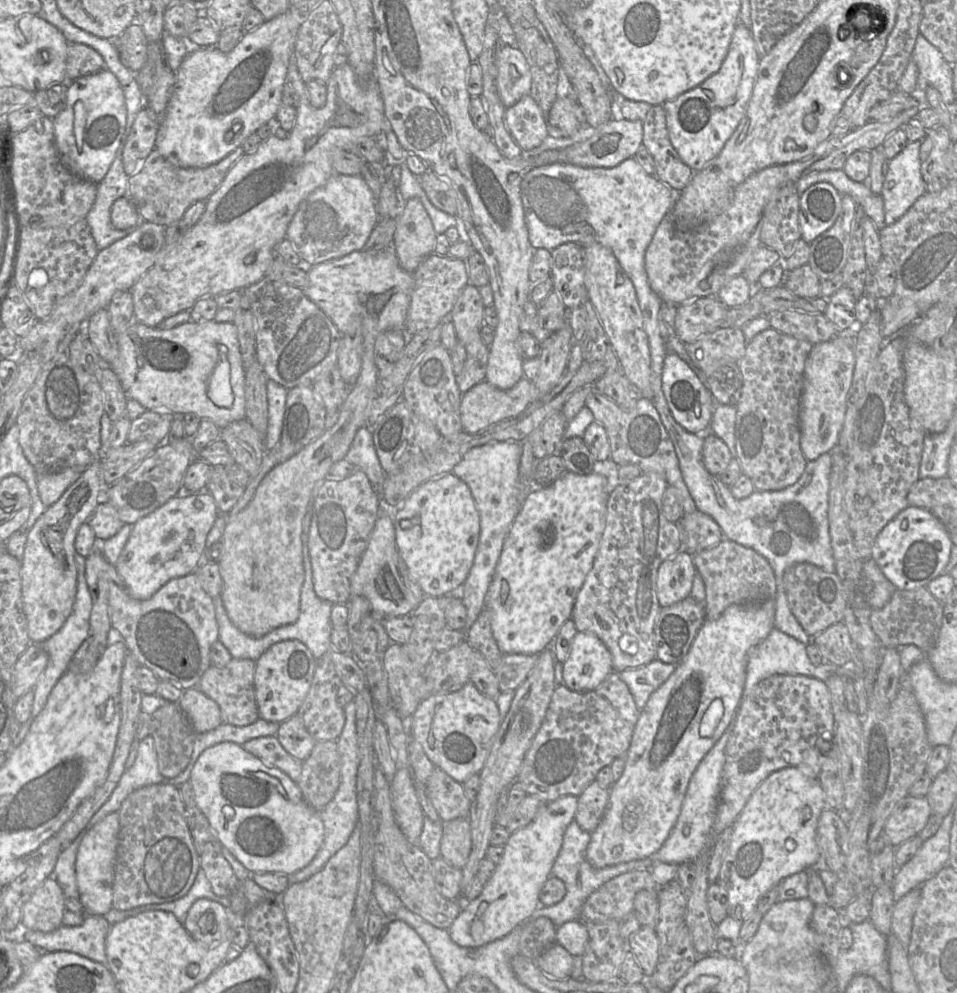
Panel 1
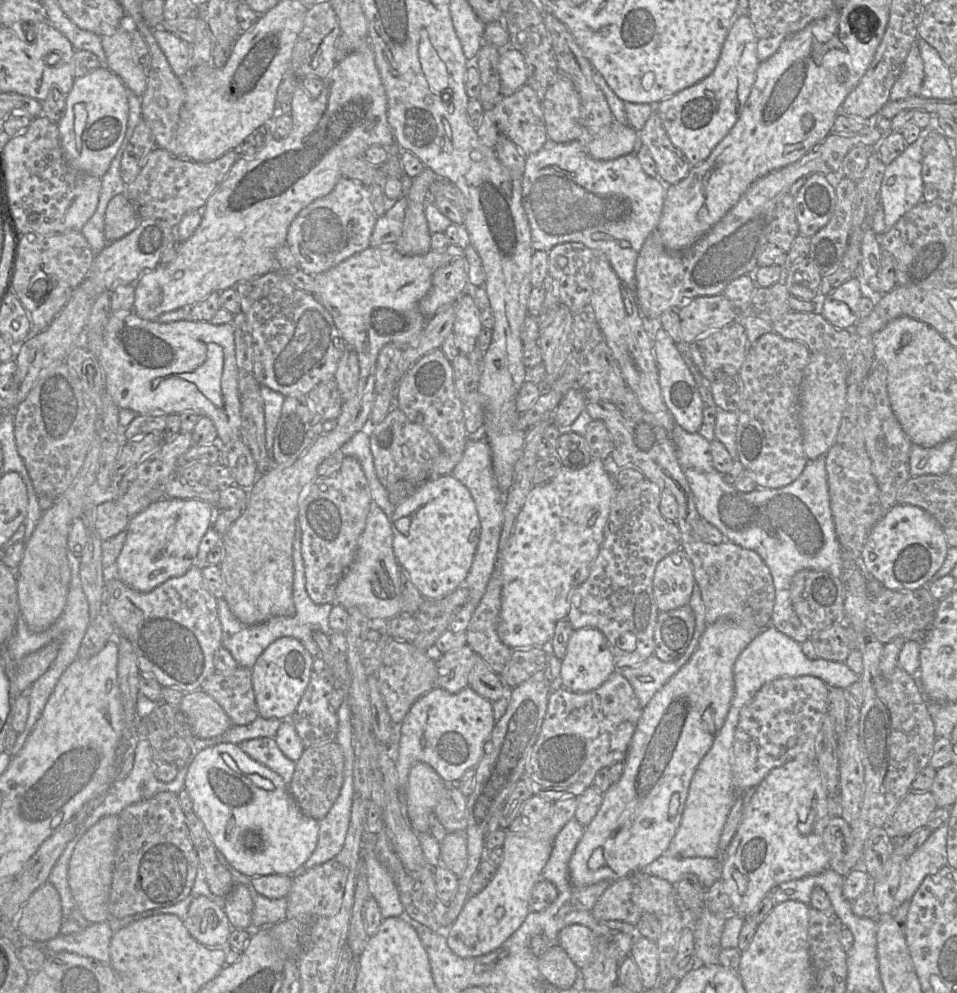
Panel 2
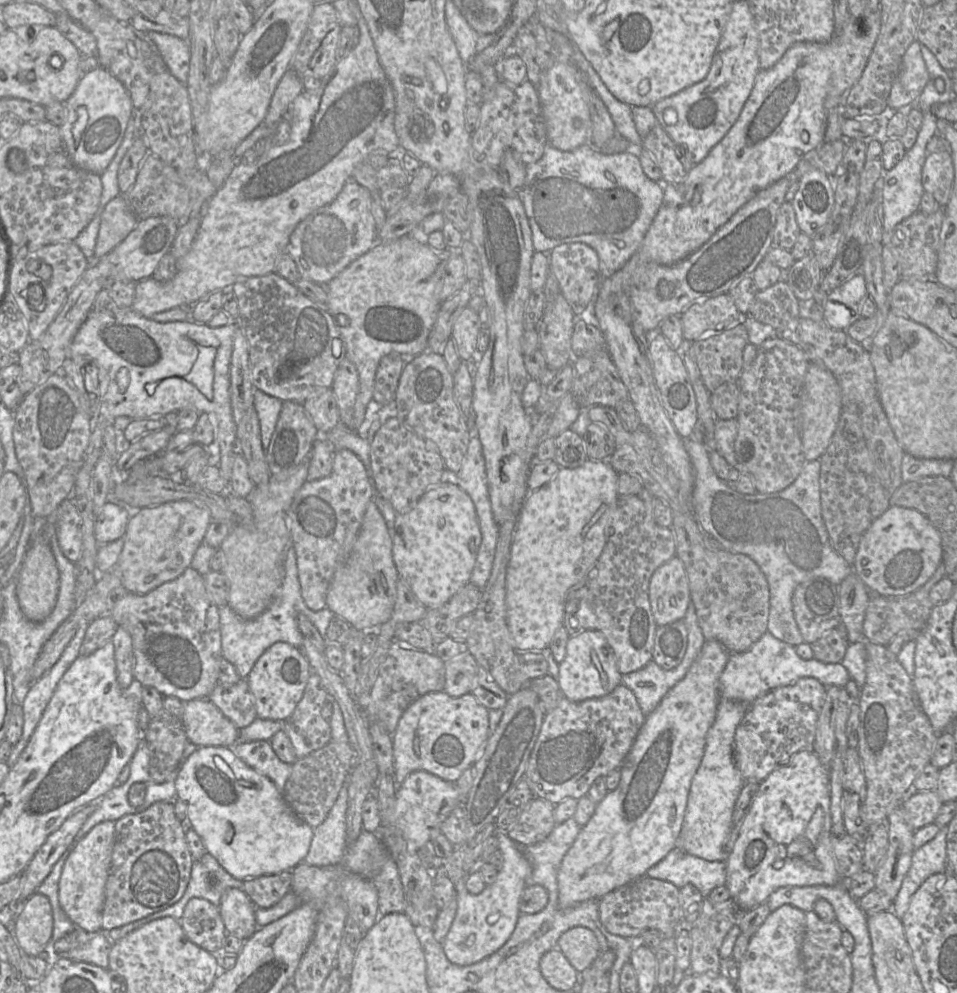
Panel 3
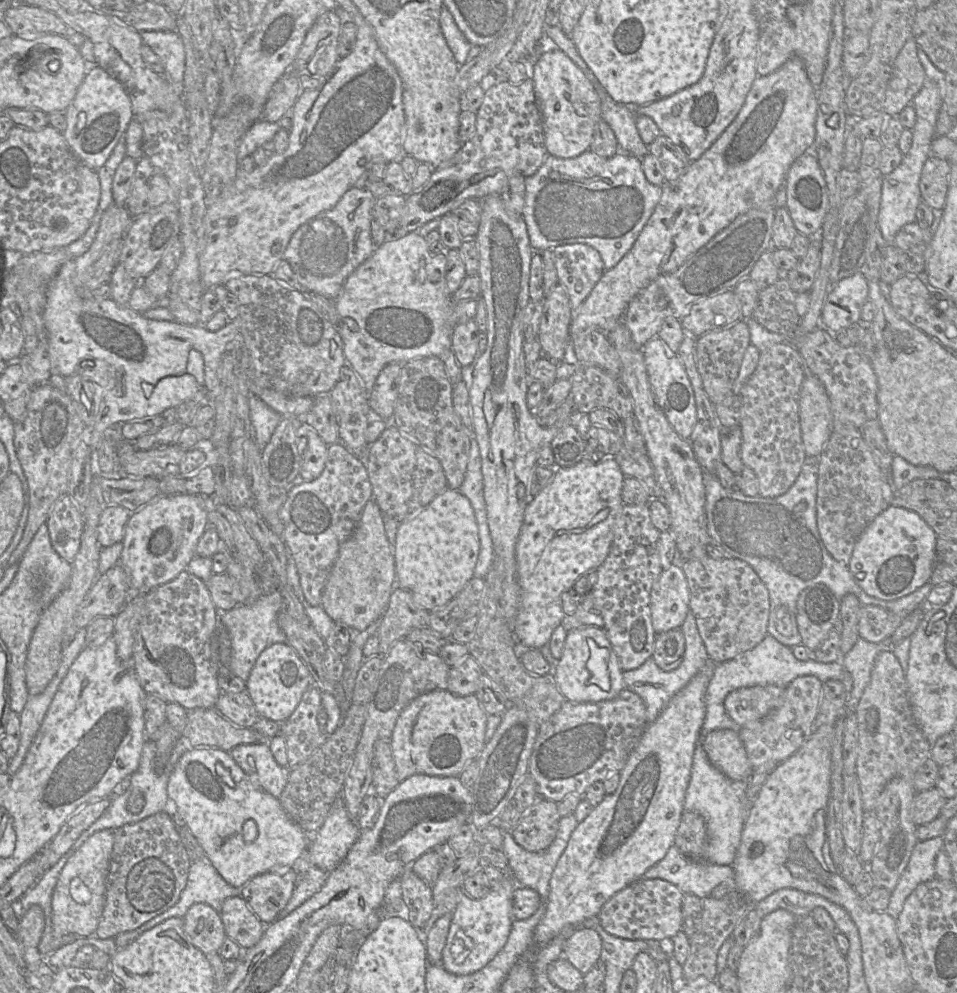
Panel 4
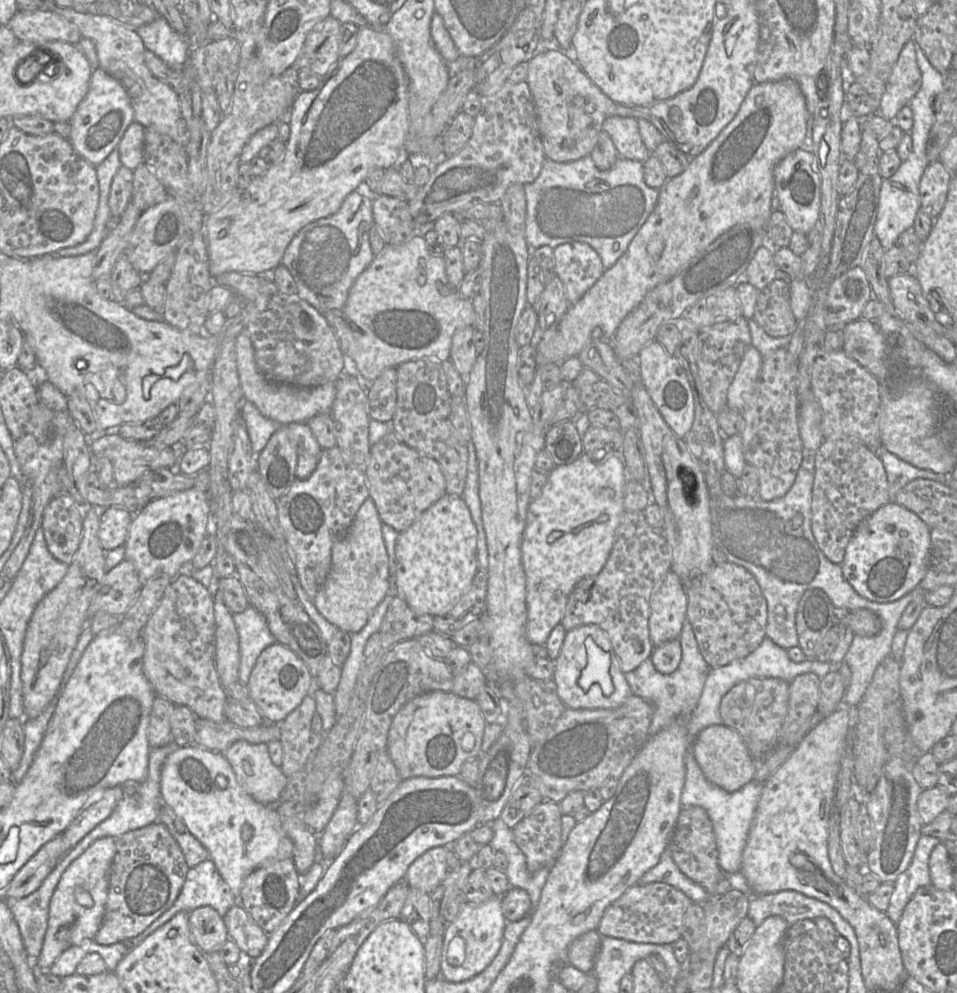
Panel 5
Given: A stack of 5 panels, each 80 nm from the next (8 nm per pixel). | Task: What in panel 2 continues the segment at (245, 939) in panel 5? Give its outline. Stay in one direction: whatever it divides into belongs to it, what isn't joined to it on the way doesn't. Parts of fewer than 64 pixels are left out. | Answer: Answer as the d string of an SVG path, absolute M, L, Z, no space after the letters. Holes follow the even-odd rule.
M233 885L225 896L224 912L233 929L252 930L253 902L248 886Z

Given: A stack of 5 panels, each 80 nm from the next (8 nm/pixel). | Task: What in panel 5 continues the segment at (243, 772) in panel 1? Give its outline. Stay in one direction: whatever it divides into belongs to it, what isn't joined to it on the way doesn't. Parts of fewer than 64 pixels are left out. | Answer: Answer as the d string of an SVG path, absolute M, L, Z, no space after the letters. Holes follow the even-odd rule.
M188 745L176 749L169 754L165 759L160 776L160 794L162 804L170 807L175 816L182 819L187 830L191 833L208 851L209 858L214 862L219 874L230 887L232 894L238 898L235 904L239 903L239 894L245 878L255 869L265 864L266 862L280 861L292 859L293 843L282 828L279 814L273 805L266 805L255 801L237 782L233 769L223 753L213 752L206 748L201 748L197 745Z

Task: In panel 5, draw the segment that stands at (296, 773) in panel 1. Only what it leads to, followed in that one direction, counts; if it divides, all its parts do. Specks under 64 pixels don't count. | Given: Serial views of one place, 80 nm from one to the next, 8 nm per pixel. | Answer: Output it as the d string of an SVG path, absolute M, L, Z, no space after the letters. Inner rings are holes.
M237 741L223 754L231 765L238 784L255 801L266 805L276 805L279 802L288 778L283 774L281 768L272 763L267 744L251 744L246 741Z

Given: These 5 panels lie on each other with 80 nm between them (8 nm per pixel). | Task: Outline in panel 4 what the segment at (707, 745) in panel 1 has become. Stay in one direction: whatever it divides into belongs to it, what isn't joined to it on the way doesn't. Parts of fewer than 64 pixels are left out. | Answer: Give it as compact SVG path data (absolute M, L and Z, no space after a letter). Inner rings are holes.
M708 659L689 683L671 698L659 717L648 724L620 771L620 781L615 792L606 795L572 832L549 882L547 909L534 933L536 947L547 944L564 929L579 928L585 920L598 916L602 906L613 895L641 879L674 845L675 834L685 811L684 800L691 776L693 754L700 741L700 731L706 715L705 694L716 665Z

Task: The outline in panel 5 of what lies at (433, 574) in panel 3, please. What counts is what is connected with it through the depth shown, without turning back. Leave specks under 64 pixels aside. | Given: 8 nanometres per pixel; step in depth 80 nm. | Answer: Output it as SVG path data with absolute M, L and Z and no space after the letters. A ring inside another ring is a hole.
M446 493L425 510L409 528L398 534L395 547L396 595L403 598L418 614L436 617L449 612L470 588L478 571L477 535L477 527L463 498Z

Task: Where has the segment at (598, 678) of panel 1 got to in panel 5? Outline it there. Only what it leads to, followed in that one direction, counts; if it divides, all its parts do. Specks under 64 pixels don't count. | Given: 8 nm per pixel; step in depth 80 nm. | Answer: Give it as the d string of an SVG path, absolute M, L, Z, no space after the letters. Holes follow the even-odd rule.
M595 624L583 625L567 631L560 654L554 661L553 680L556 683L559 698L567 708L571 709L617 708L633 694L620 668L619 659L613 650L607 633ZM587 637L592 637L600 648L610 654L611 664L609 673L614 687L614 691L610 696L605 696L603 694L599 684L592 684L588 691L583 691L577 683L582 670L587 665L587 652L584 643Z

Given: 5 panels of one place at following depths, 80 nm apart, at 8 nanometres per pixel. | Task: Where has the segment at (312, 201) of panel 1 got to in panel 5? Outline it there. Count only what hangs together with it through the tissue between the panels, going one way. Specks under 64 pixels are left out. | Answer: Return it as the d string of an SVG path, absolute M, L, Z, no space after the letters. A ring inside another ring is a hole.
M356 190L352 191L345 197L336 213L315 220L300 229L283 254L280 263L293 276L297 286L297 295L318 311L325 309L335 310L334 306L340 306L343 297L348 297L355 280L371 264L375 256L370 245L370 229L374 224L372 202L373 200L360 195Z

